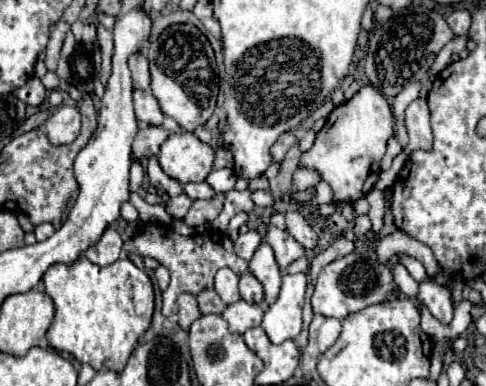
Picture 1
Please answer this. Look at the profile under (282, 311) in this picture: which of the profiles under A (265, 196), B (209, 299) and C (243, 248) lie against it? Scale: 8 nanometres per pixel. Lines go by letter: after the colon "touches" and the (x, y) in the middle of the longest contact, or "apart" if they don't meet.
A: apart
B: apart
C: apart

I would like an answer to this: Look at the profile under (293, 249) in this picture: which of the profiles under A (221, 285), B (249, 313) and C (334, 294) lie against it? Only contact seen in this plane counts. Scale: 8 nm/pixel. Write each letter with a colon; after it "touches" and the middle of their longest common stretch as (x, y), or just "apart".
A: apart
B: apart
C: apart

